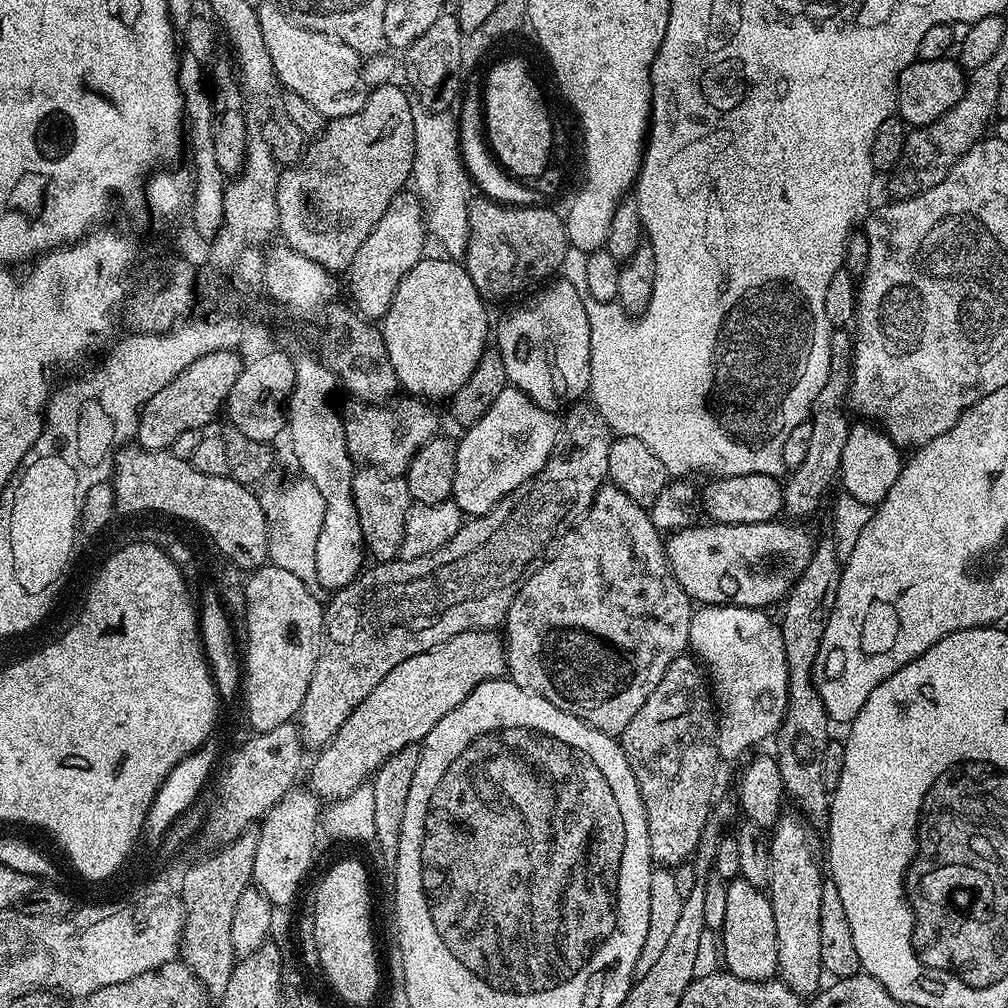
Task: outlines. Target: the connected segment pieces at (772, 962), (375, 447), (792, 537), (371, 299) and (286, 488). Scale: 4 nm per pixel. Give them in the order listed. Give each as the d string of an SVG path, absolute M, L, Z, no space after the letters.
M742 879L727 881L726 920L722 929L722 964L731 976L737 976L750 982L770 980L778 972L778 938L774 934L774 910L772 901L765 889L755 888Z
M420 398L404 399L408 400L397 399L395 402L382 404L352 402L348 409L343 409L349 456L365 465L387 472L390 476L407 473L414 454L418 454L420 447L437 435L441 428L440 416L432 409L435 407L431 403Z
M768 520L765 524L718 524L715 522L697 523L691 528L678 528L671 533L672 537L667 537L664 553L668 556L668 564L672 568L674 578L682 586L682 590L686 590L686 594L694 601L701 605L707 606L709 604L733 604L739 608L759 608L761 610L767 609L767 604L772 604L783 601L787 597L792 585L795 584L796 579L802 574L802 570L806 568L806 562L812 557L812 551L816 548L816 540L811 536L806 529L803 528L803 523L788 522L792 524L780 524L776 520Z
M411 191L398 193L390 206L386 206L386 214L378 218L378 226L374 226L366 242L358 246L358 254L354 254L354 262L346 273L348 288L352 291L351 303L355 311L365 318L383 318L386 310L390 310L390 302L394 302L394 294L402 278L410 274L410 270L419 260L425 259L426 208L421 197Z
M297 478L266 487L260 492L260 504L263 506L269 525L268 557L269 561L294 574L295 577L309 581L315 577L314 547L318 542L325 517L325 499L318 488L309 480Z

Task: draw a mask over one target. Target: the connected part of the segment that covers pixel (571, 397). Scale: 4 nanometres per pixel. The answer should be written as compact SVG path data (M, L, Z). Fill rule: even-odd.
M556 278L528 298L497 328L495 325L494 344L506 366L509 385L524 392L538 406L559 410L588 392L590 318L586 318L585 297L570 281Z

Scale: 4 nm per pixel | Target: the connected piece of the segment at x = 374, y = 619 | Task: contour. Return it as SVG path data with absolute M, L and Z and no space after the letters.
M592 414L589 420L578 421L568 433L565 431L559 437L558 443L552 451L552 455L545 465L542 466L540 472L534 474L533 477L518 486L513 492L502 497L488 513L473 515L471 519L461 524L458 534L454 534L454 538L450 538L450 542L446 542L446 546L442 546L430 554L419 556L413 560L401 560L397 558L387 562L373 563L371 565L373 567L372 569L369 567L363 575L350 581L346 587L335 589L331 593L332 601L327 601L324 609L324 639L320 645L320 657L316 663L314 674L310 678L310 686L306 686L306 698L302 698L302 706L298 713L301 745L305 749L312 748L311 750L319 750L325 744L330 743L334 738L334 734L338 734L342 722L346 722L346 718L350 718L350 714L356 709L358 702L362 702L362 698L366 698L366 694L370 694L370 690L374 690L374 686L378 686L378 682L382 682L382 678L386 678L386 674L390 674L390 670L394 670L394 666L398 666L398 662L406 662L406 658L414 658L414 654L422 654L426 650L430 650L434 646L438 646L442 642L454 638L454 634L475 632L477 630L499 629L503 625L506 614L510 610L510 602L514 602L514 598L518 594L520 587L536 573L537 568L544 563L549 553L553 551L554 545L559 541L560 537L568 529L573 528L577 520L583 518L588 507L594 502L598 490L609 479L607 459L610 458L612 441L613 437L610 435L609 429L606 427L604 421L600 419L599 415Z

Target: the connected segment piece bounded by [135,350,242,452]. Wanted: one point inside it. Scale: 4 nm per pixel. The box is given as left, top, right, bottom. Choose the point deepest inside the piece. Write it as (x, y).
(198, 394)

